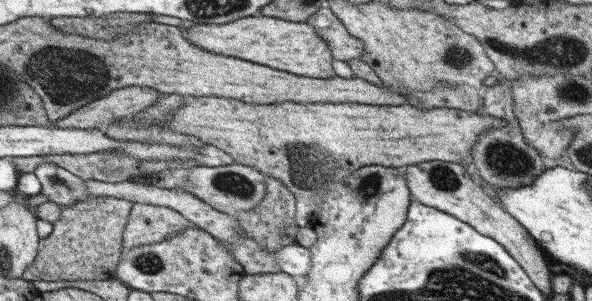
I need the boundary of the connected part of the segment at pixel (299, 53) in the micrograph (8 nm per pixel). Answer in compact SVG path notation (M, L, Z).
M243 17L235 23L225 23L225 25L191 25L185 31L185 39L205 51L229 55L235 59L245 59L275 71L285 71L307 79L335 77L333 55L329 51L327 39L323 39L315 31L315 27L311 27L307 21L293 23L275 17Z

